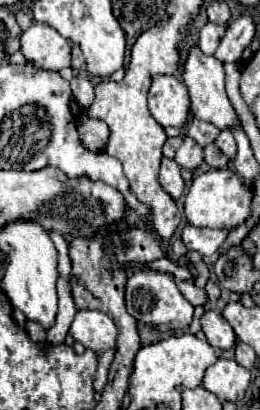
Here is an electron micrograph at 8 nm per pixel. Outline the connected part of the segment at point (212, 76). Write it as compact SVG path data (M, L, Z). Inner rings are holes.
M198 45L190 47L186 63L184 63L184 71L182 71L182 81L188 89L190 95L190 115L210 121L214 123L218 129L230 129L232 125L238 125L238 117L226 97L226 89L224 89L224 65L214 59L212 55L204 55L200 51Z

